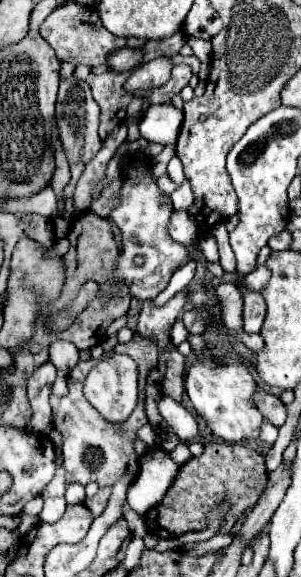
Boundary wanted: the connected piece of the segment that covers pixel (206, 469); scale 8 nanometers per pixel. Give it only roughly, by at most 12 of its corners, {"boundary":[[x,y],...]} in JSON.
{"boundary":[[206,444],[180,468],[150,532],[174,538],[232,504],[220,532],[258,502],[264,458],[240,444]]}

